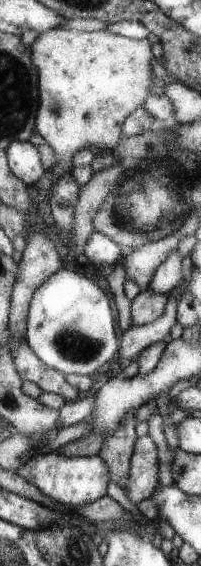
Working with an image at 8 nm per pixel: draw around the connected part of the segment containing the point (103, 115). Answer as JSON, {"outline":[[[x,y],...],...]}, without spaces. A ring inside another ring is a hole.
{"outline":[[[63,27],[40,32],[30,49],[40,73],[41,109],[37,113],[37,133],[55,151],[59,161],[57,167],[49,169],[55,176],[54,186],[73,169],[72,159],[77,151],[91,145],[110,149],[119,143],[123,122],[145,103],[151,92],[151,45],[147,40],[127,39],[105,30],[82,32]]]}

